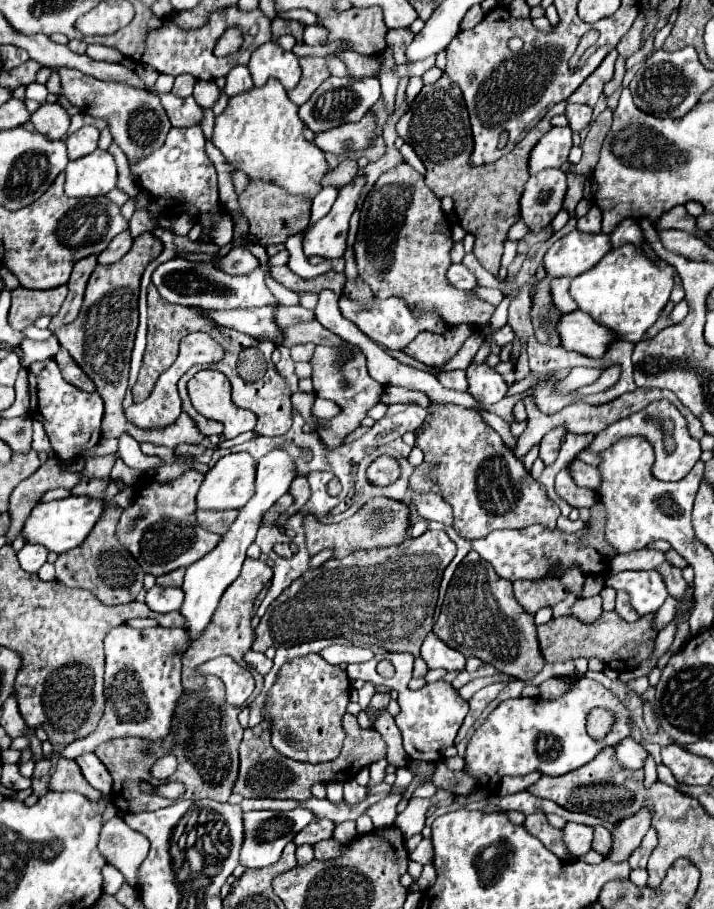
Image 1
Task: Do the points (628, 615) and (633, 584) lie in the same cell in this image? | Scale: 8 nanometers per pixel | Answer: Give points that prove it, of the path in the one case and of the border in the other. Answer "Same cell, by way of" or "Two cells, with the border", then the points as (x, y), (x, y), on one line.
Two cells, with the border (617, 590), (626, 591), (629, 594), (631, 607), (633, 607), (633, 609), (640, 616)

